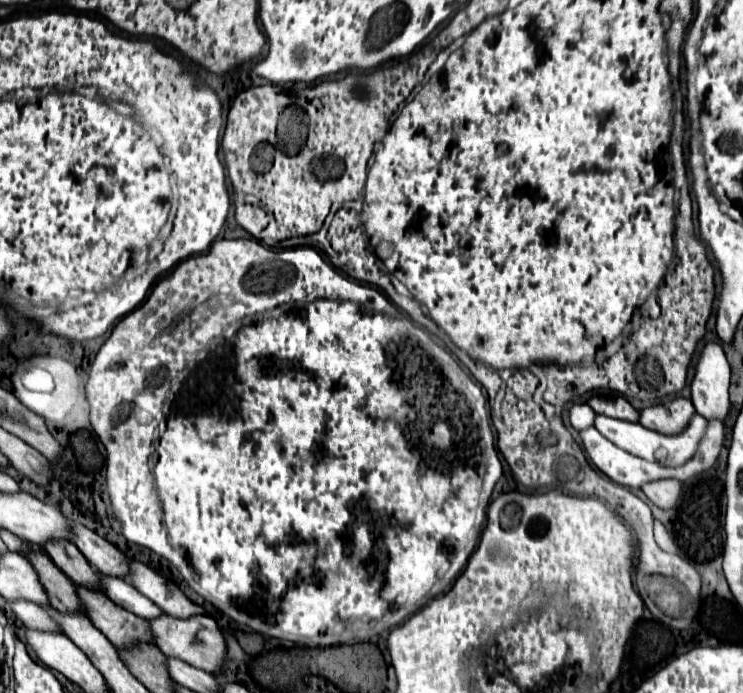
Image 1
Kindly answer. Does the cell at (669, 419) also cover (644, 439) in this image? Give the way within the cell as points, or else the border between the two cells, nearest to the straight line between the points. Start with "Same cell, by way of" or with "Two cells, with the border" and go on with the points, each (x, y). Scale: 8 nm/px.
Two cells, with the border (639, 423), (644, 428), (671, 436), (682, 433), (689, 424), (689, 421), (697, 413)

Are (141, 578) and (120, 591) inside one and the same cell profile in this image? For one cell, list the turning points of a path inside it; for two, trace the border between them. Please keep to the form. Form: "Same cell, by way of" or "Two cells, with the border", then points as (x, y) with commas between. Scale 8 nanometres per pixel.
Two cells, with the border (128, 581), (137, 591), (140, 591), (144, 596), (152, 600), (157, 607), (162, 608), (164, 613)

